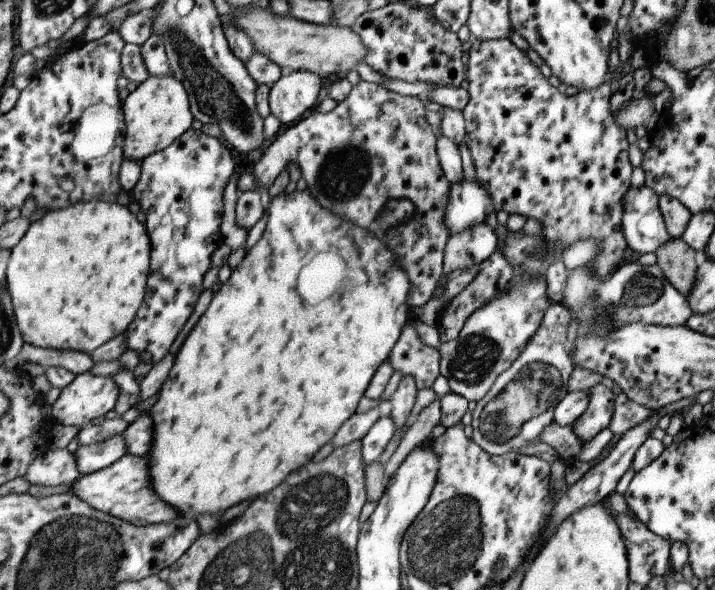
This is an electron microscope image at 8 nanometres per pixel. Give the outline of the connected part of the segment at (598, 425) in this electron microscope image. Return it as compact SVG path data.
M602 384L588 392L588 405L583 414L571 424L574 435L587 442L610 423L614 411L614 395Z

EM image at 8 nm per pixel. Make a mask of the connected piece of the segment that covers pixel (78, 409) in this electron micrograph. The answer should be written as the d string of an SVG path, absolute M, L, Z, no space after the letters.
M88 372L74 375L51 405L51 421L79 430L113 408L117 388L109 377L93 376Z

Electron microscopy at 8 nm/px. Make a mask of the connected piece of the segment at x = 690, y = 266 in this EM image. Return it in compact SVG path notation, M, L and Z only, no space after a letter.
M675 237L665 241L653 253L656 256L655 264L661 269L668 283L686 298L694 283L697 268L693 257L695 251L680 237Z

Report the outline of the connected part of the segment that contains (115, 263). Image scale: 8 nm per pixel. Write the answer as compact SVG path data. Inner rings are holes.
M89 200L73 203L64 209L47 211L39 220L31 223L21 240L10 250L9 260L5 271L4 288L12 304L13 318L25 343L42 349L57 349L62 351L81 351L90 353L110 338L124 332L127 325L133 320L136 310L143 302L146 291L146 280L149 270L149 240L144 224L134 217L132 206L123 206L118 203Z

